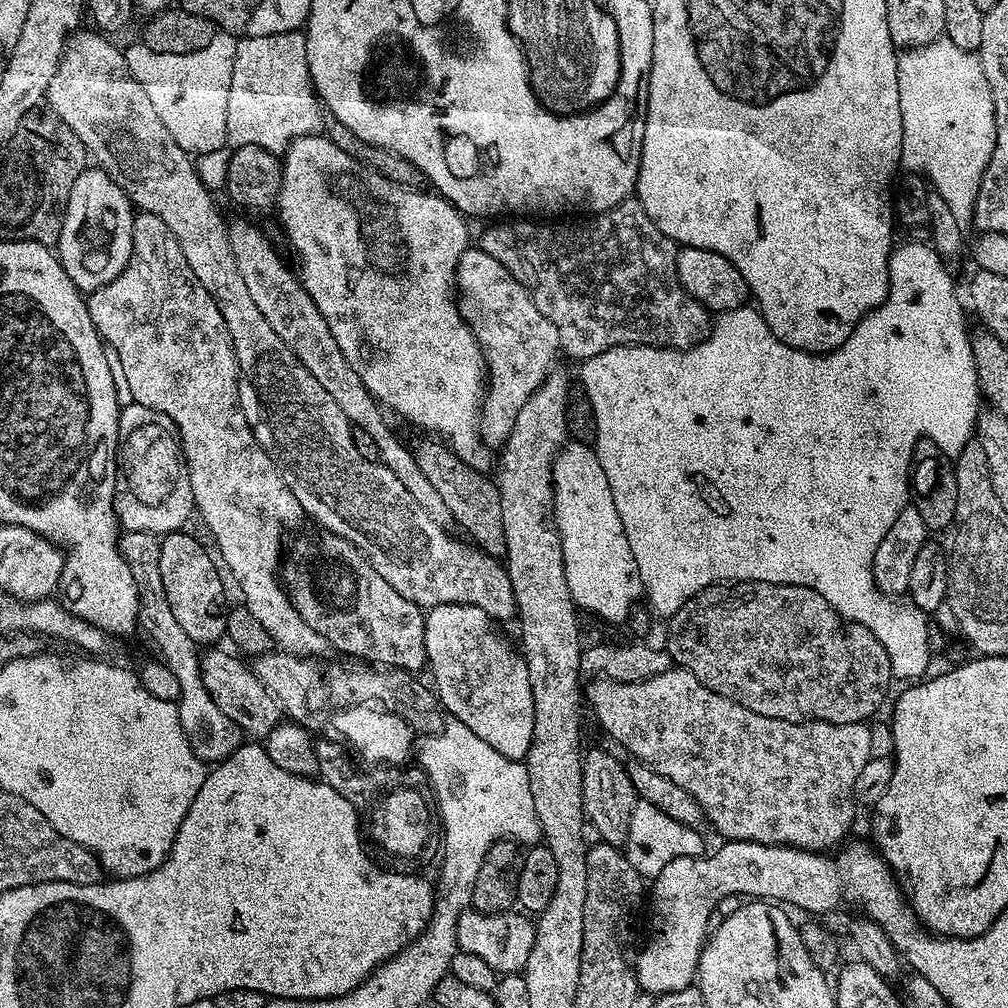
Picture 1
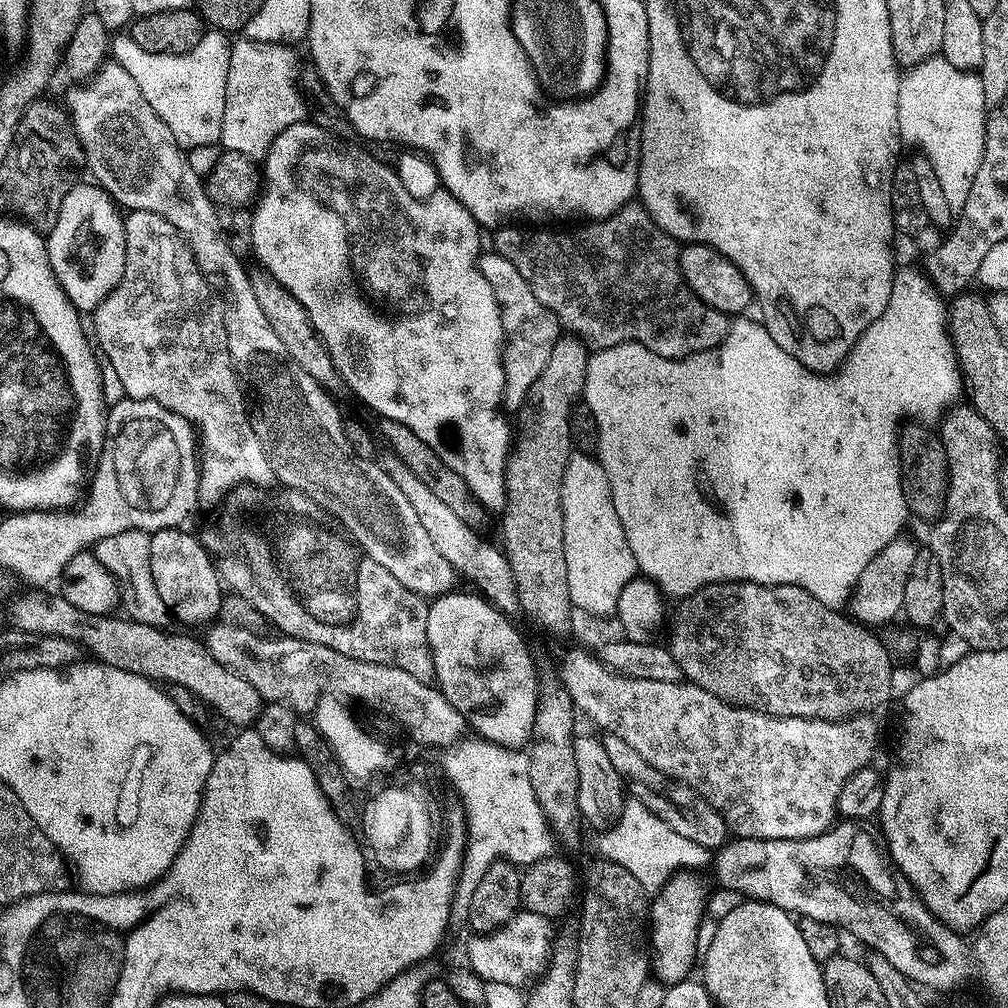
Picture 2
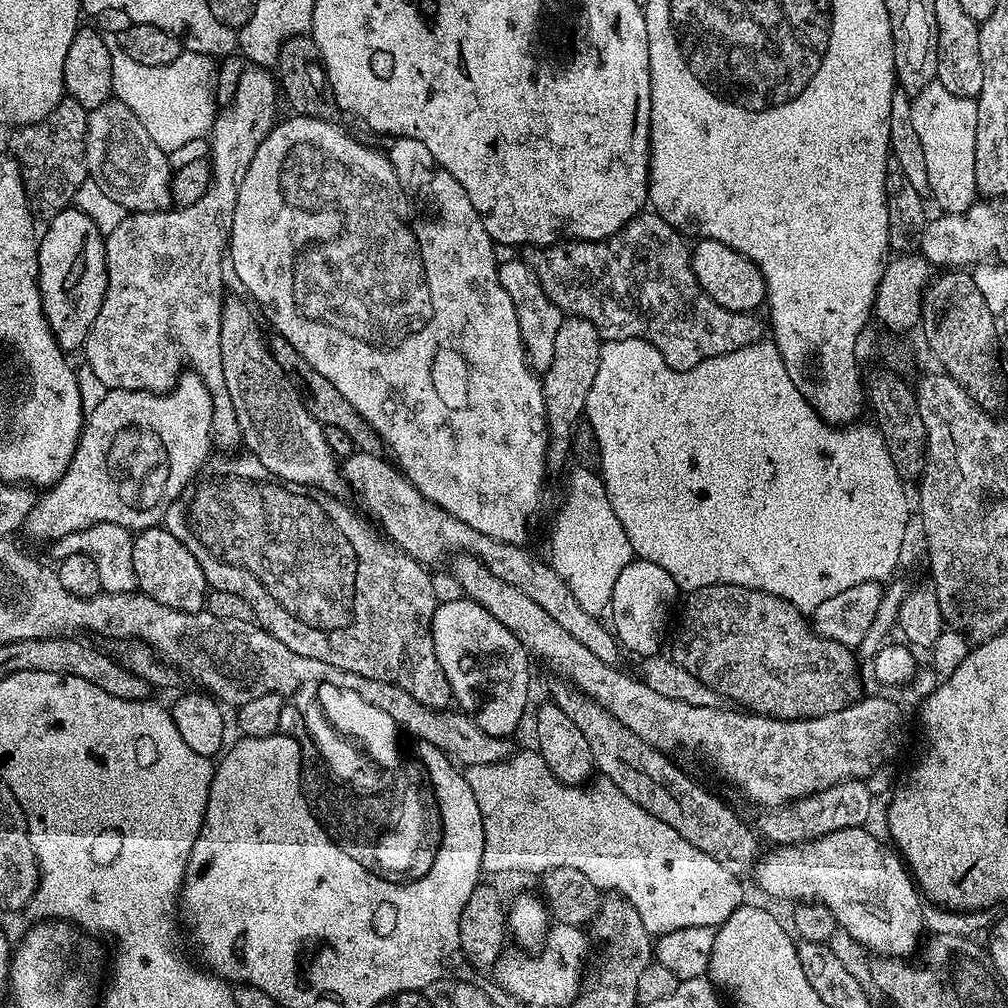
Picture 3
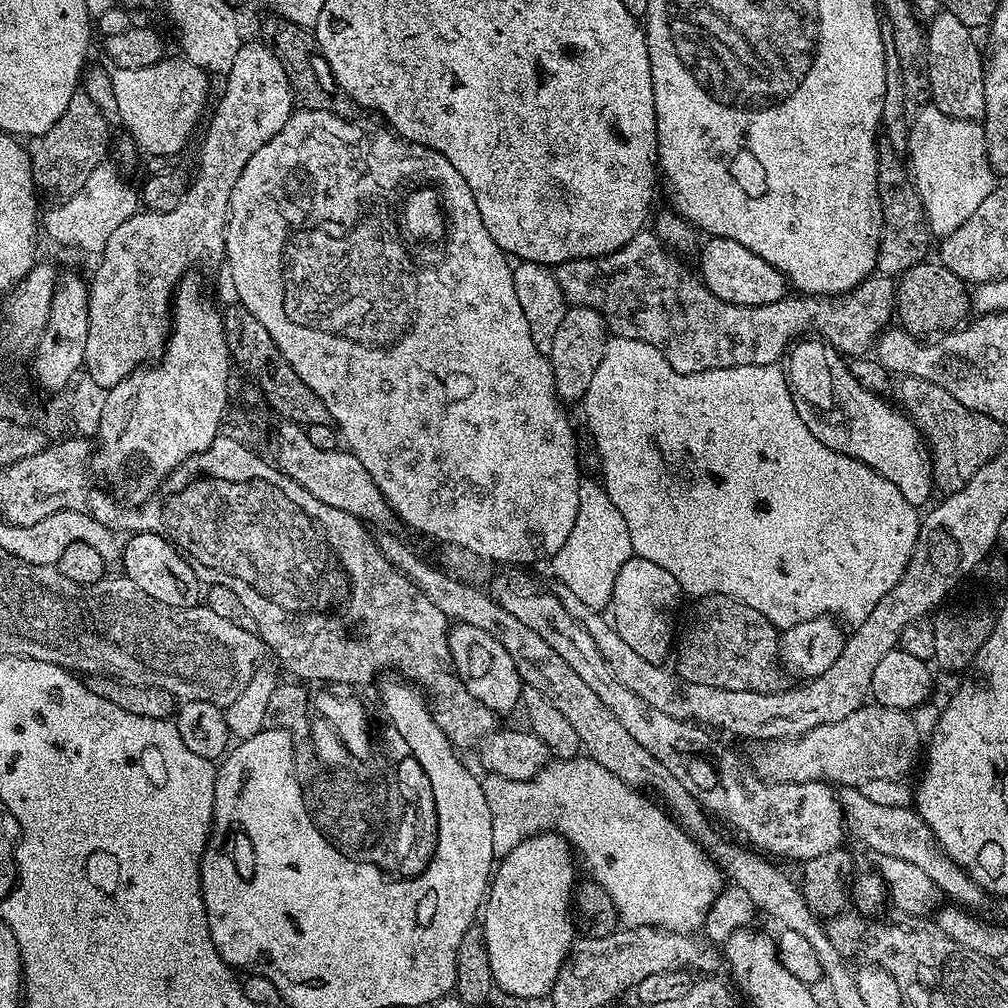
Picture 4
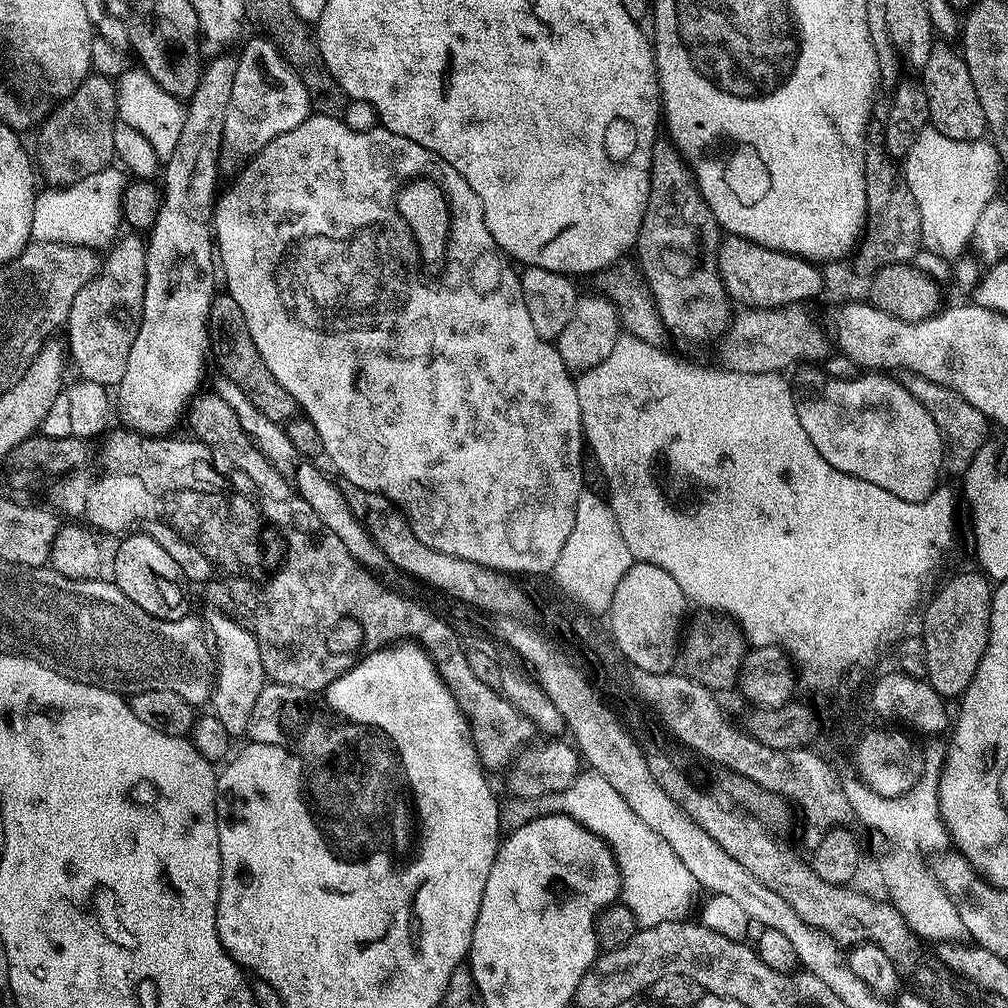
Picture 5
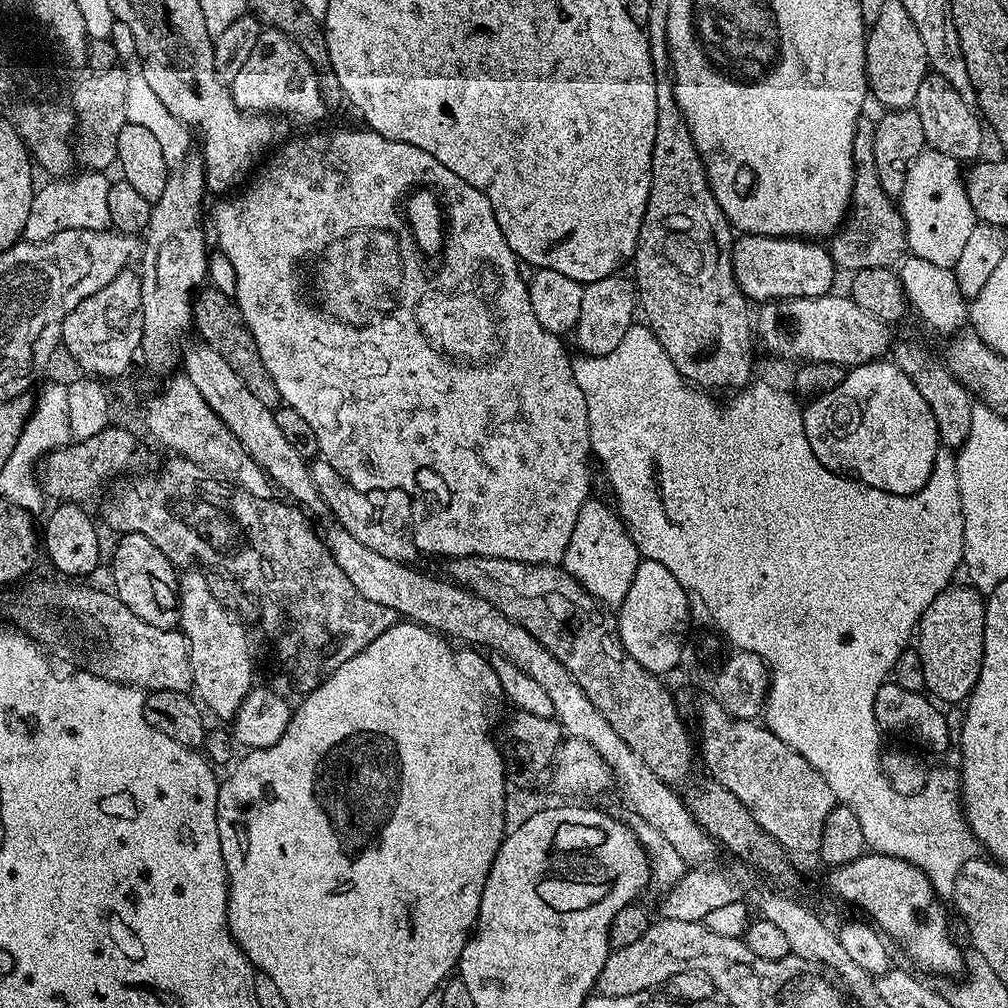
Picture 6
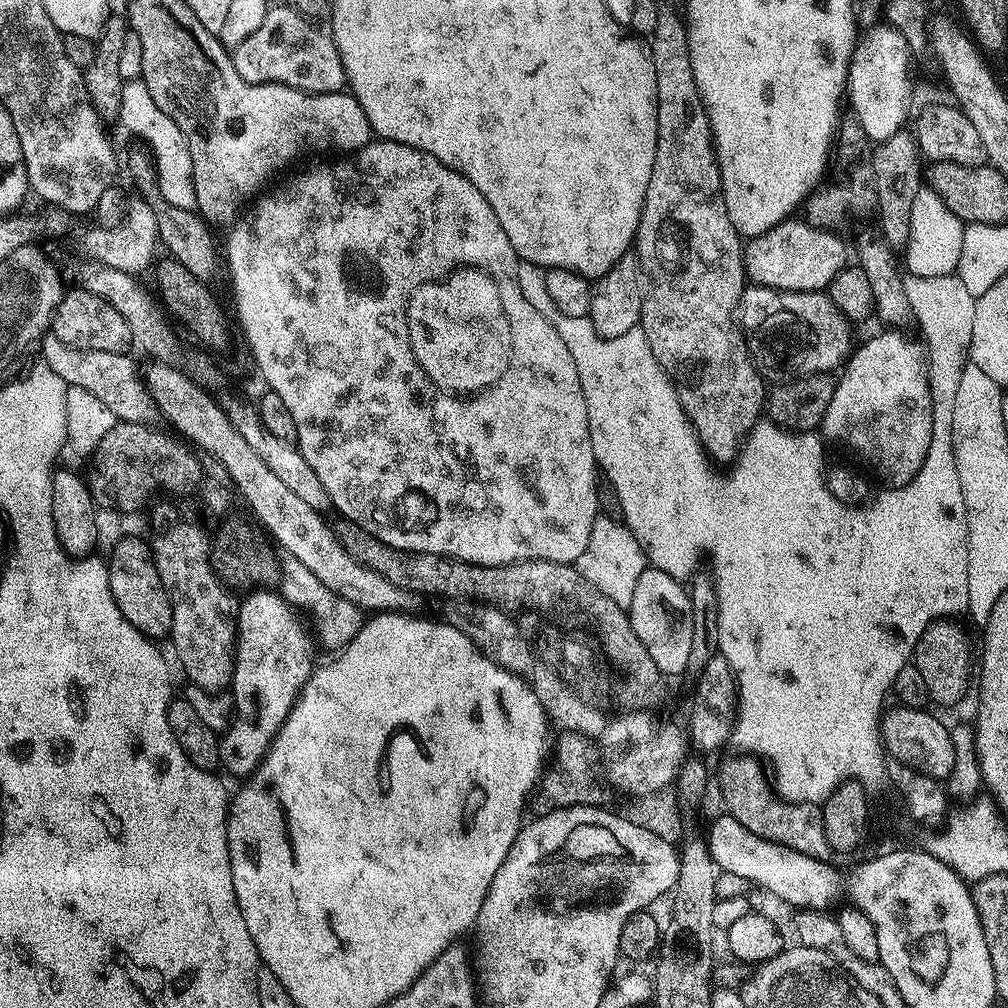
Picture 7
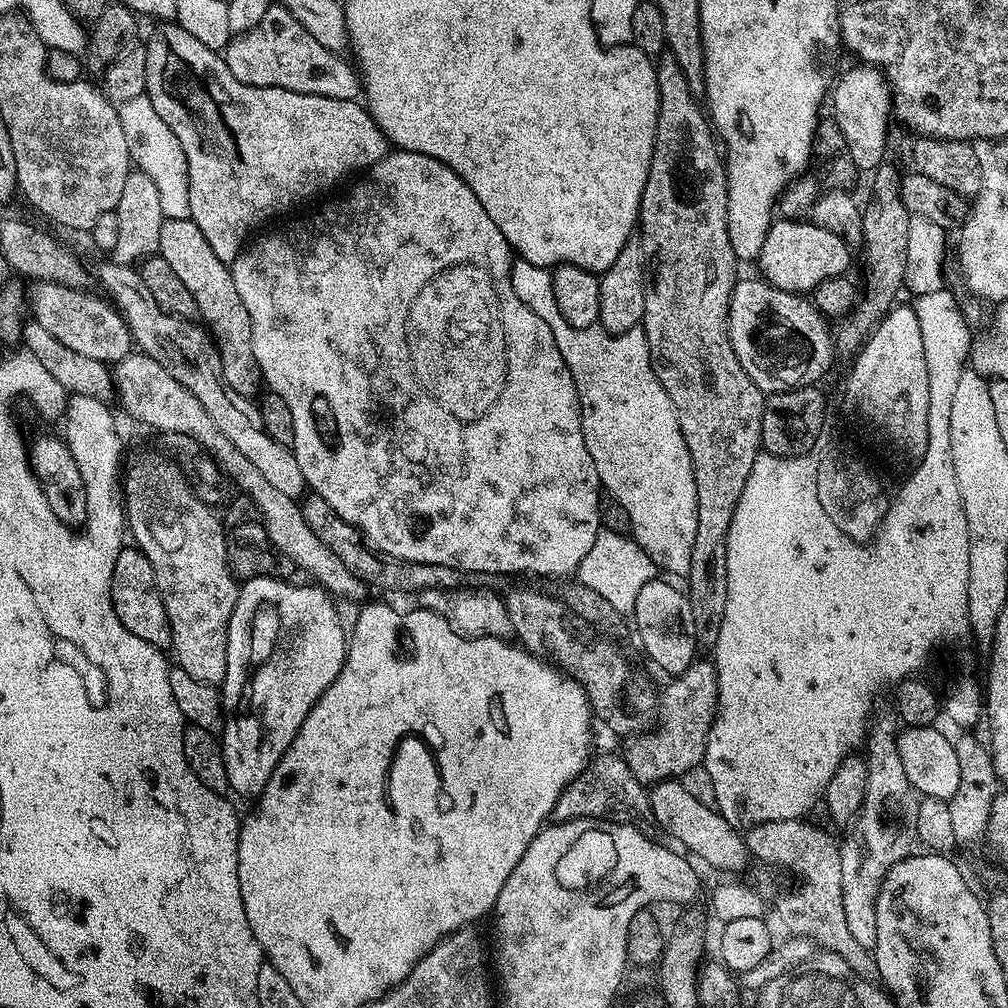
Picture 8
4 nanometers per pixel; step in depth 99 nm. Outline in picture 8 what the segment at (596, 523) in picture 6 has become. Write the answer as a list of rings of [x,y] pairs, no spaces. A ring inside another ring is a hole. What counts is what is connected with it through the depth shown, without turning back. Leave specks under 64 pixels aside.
[[[601,530],[594,538],[594,546],[582,558],[578,569],[579,583],[602,594],[607,602],[621,614],[631,614],[636,605],[638,590],[646,586],[646,582],[657,579],[658,569],[654,561],[644,553],[642,546],[632,539],[631,535],[620,532]]]

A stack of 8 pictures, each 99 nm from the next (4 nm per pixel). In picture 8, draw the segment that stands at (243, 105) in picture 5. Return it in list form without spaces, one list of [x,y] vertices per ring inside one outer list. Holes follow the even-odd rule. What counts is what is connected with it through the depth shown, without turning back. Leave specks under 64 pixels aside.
[[[269,6],[258,26],[233,35],[222,55],[234,78],[250,86],[285,88],[291,92],[309,92],[339,100],[356,100],[362,92],[357,69],[349,61],[348,65],[343,55],[321,46],[314,34],[290,14],[290,10],[279,6]]]

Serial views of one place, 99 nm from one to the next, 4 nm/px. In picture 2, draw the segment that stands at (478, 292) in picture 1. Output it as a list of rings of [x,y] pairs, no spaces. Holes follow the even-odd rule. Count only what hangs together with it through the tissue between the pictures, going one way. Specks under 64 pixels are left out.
[[[488,250],[480,257],[482,278],[490,282],[490,290],[494,290],[494,298],[500,304],[500,317],[504,323],[504,395],[507,403],[520,404],[529,399],[534,382],[546,370],[546,362],[550,362],[550,350],[554,350],[554,342],[559,340],[562,329],[556,316],[546,306],[534,298],[534,290],[526,286],[526,278],[514,270],[514,265],[506,258],[499,256],[494,250]]]

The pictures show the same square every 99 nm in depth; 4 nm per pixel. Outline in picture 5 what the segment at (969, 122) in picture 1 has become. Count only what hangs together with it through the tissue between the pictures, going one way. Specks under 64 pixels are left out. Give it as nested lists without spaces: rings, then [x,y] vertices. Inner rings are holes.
[[[931,126],[917,134],[914,146],[910,146],[907,156],[902,160],[902,175],[910,186],[910,194],[914,194],[914,202],[918,202],[920,216],[948,216],[948,212],[960,212],[960,208],[976,208],[976,200],[980,200],[980,204],[989,204],[997,199],[1000,171],[1000,155],[991,139],[955,140]]]

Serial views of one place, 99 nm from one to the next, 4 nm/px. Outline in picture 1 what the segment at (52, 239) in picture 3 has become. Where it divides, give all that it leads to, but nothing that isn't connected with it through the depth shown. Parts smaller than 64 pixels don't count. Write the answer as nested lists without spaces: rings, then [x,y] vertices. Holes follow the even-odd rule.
[[[99,166],[85,167],[78,178],[74,178],[74,186],[70,190],[70,198],[66,202],[64,221],[62,222],[62,234],[58,245],[60,265],[66,270],[70,282],[79,288],[81,293],[91,294],[104,288],[128,264],[132,256],[132,221],[134,219],[134,205],[113,177],[109,176]]]

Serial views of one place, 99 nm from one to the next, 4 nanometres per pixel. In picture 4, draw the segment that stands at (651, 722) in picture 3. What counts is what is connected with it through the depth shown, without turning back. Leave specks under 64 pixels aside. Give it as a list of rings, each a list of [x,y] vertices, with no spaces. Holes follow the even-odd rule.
[[[868,702],[863,708],[854,710],[854,714],[846,714],[842,722],[823,724],[804,736],[790,740],[765,740],[759,748],[760,752],[752,756],[752,764],[750,760],[750,768],[765,782],[801,784],[811,780],[822,780],[832,786],[840,784],[839,786],[844,788],[860,788],[875,785],[877,782],[896,782],[899,776],[906,775],[911,770],[916,755],[919,752],[921,755],[922,743],[914,728],[912,717],[907,711],[884,708],[875,702]]]

